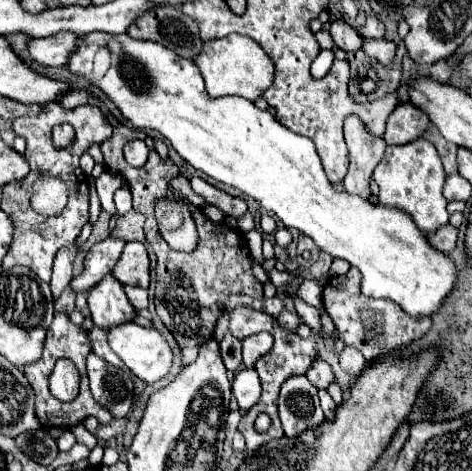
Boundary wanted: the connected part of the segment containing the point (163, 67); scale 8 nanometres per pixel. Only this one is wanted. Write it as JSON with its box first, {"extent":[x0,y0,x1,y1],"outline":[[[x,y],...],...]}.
{"extent":[98,35,456,315],"outline":[[[114,35],[114,39],[120,43],[120,51],[110,53],[112,65],[98,81],[98,89],[108,95],[132,127],[160,133],[194,169],[250,195],[264,209],[278,215],[288,229],[298,229],[302,235],[312,237],[322,251],[332,257],[346,259],[352,267],[360,269],[362,291],[366,297],[392,299],[404,307],[408,315],[432,315],[438,309],[456,281],[456,269],[444,253],[430,247],[424,233],[420,233],[408,215],[380,203],[374,205],[370,201],[362,201],[360,197],[332,187],[324,175],[316,147],[308,137],[286,129],[268,111],[254,107],[248,99],[210,99],[202,73],[190,59],[178,57],[174,51],[168,51],[164,45],[154,41],[138,41],[128,35]]]}

